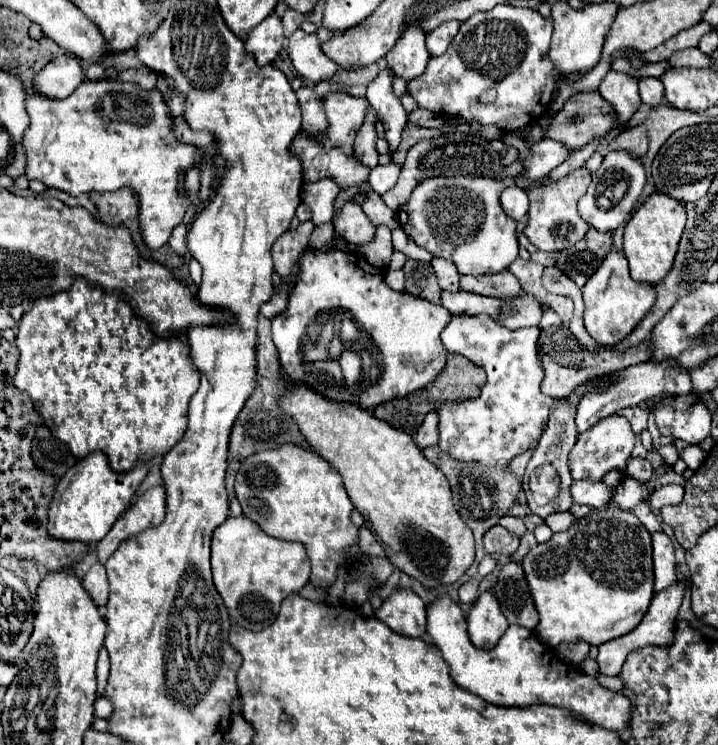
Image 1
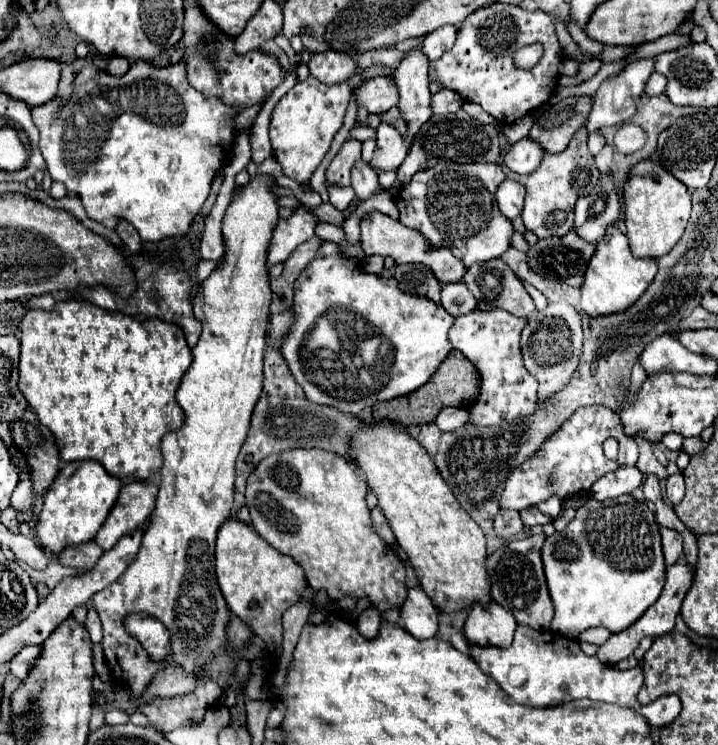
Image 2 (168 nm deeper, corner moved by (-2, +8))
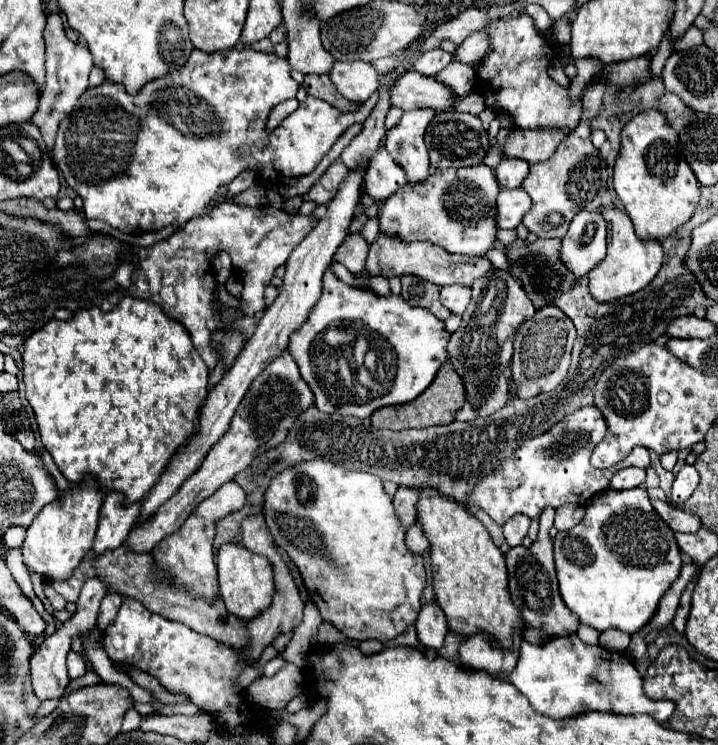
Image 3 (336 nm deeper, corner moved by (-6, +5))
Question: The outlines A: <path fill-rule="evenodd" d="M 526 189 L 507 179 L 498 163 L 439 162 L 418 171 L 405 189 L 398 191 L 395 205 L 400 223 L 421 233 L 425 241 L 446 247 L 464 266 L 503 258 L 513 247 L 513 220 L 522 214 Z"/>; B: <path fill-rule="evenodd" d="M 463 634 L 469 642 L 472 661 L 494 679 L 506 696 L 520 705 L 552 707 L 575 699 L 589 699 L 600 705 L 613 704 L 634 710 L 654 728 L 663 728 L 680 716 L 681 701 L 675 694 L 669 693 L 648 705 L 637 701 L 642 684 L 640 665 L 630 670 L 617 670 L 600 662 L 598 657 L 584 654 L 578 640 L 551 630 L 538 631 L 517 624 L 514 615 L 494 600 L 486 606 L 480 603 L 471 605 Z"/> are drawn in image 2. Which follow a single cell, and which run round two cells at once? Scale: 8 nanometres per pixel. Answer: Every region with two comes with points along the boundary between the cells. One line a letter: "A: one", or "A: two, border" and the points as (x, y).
A: two, border (506, 179), (495, 190), (495, 200), (499, 210), (512, 220)
B: two, border (517, 624), (511, 643), (508, 646), (482, 646), (471, 641), (469, 642)

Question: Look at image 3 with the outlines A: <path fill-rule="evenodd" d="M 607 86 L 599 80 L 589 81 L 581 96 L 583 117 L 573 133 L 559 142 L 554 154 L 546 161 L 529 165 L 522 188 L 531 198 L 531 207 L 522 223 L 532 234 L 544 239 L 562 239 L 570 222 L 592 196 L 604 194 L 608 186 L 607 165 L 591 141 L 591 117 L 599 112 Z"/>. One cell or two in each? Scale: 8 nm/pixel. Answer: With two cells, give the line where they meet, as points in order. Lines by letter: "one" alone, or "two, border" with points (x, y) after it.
A: one

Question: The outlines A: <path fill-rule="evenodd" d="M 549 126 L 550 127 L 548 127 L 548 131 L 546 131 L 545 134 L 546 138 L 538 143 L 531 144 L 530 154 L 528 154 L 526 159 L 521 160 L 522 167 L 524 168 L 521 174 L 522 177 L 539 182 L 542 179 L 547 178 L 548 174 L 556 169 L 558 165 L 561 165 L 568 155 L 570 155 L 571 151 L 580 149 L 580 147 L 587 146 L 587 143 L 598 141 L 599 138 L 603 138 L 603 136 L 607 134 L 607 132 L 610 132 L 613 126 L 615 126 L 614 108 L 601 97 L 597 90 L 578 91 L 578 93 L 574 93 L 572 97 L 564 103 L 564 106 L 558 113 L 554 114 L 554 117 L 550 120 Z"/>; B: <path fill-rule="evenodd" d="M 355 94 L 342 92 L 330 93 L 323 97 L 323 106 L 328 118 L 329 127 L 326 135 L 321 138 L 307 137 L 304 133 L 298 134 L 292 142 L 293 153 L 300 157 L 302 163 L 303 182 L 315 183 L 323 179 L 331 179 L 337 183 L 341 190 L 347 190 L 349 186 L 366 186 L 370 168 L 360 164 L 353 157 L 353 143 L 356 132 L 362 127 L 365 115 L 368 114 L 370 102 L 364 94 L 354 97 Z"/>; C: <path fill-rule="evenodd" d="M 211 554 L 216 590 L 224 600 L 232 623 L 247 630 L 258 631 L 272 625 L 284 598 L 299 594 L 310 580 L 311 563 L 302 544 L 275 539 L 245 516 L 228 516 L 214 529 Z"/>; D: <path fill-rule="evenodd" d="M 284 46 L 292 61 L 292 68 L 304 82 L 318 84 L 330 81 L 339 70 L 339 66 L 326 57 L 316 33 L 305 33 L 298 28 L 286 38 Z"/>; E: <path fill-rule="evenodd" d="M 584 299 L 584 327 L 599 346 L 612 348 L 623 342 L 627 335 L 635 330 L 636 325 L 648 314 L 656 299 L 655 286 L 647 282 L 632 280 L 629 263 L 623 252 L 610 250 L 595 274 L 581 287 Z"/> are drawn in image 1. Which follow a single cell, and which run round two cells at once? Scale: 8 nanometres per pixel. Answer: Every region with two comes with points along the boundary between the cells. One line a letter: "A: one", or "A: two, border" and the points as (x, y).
A: two, border (546, 138), (557, 140), (571, 150)
B: one
C: one
D: one
E: one

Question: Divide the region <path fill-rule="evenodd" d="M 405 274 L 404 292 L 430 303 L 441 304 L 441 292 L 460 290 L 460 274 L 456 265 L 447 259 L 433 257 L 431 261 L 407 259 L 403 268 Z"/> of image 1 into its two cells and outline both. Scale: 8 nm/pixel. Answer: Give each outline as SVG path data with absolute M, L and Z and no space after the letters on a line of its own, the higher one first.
M433 257L429 263L432 265L432 270L434 270L442 291L456 292L460 290L459 280L461 275L458 274L454 263L447 262L447 259L441 257Z
M407 259L403 268L404 292L430 303L441 304L441 287L429 262Z

